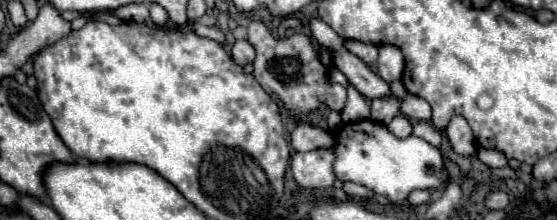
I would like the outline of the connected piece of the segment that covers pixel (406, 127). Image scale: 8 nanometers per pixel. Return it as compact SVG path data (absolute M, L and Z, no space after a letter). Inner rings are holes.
M397 115L389 125L387 125L387 129L395 135L395 137L409 137L411 135L411 131L413 131L413 125L411 125L411 121L405 117L405 115Z

